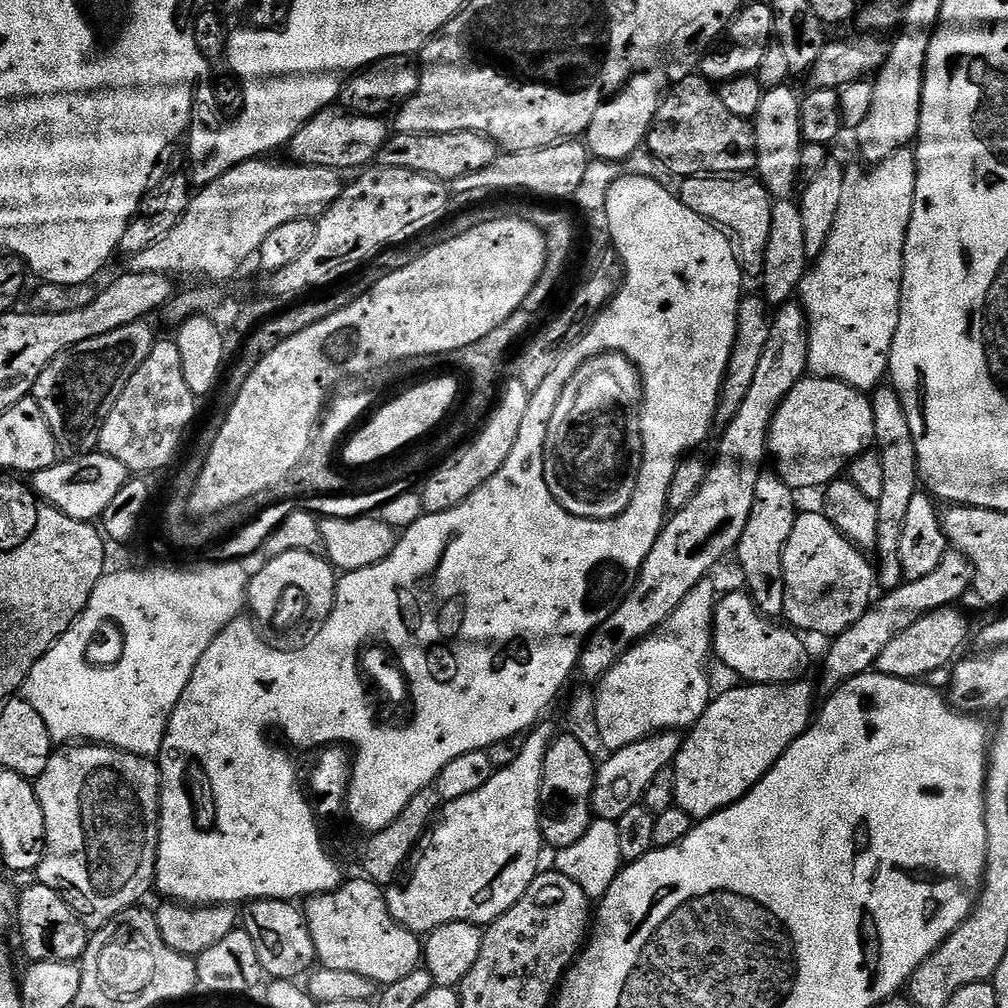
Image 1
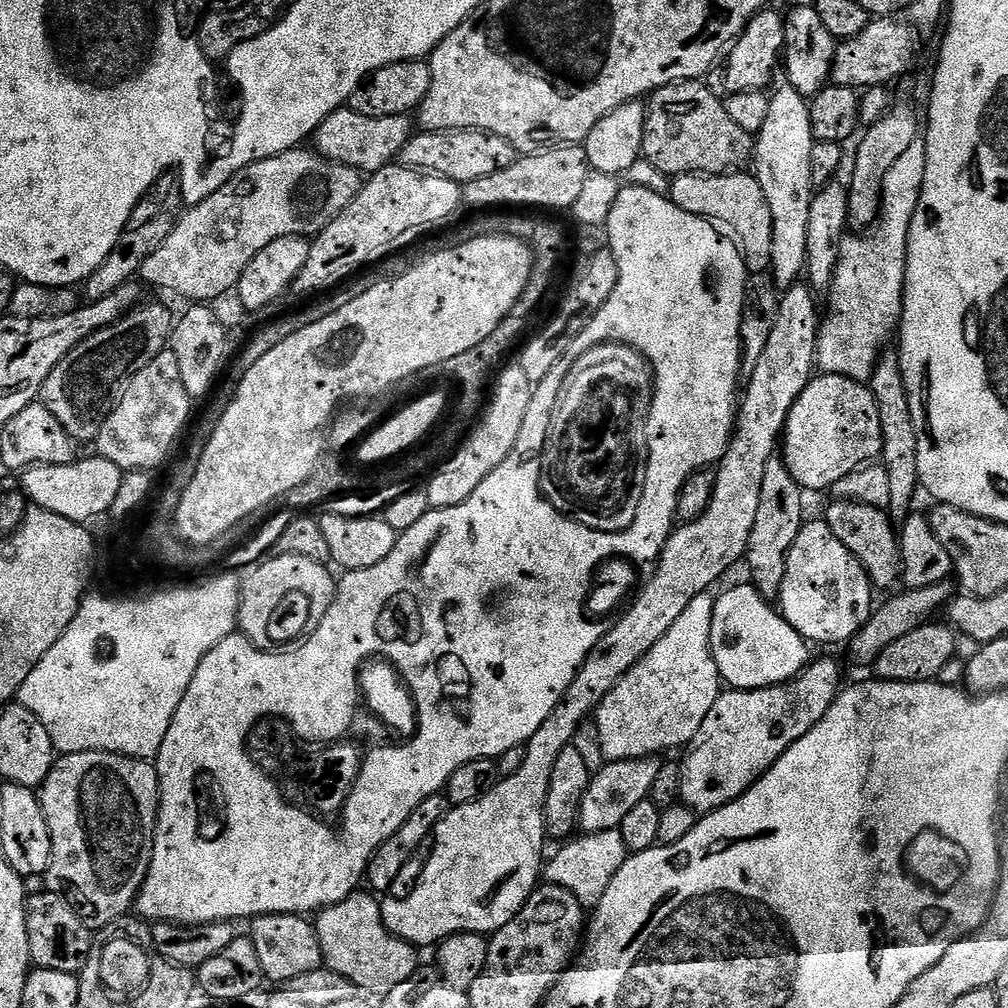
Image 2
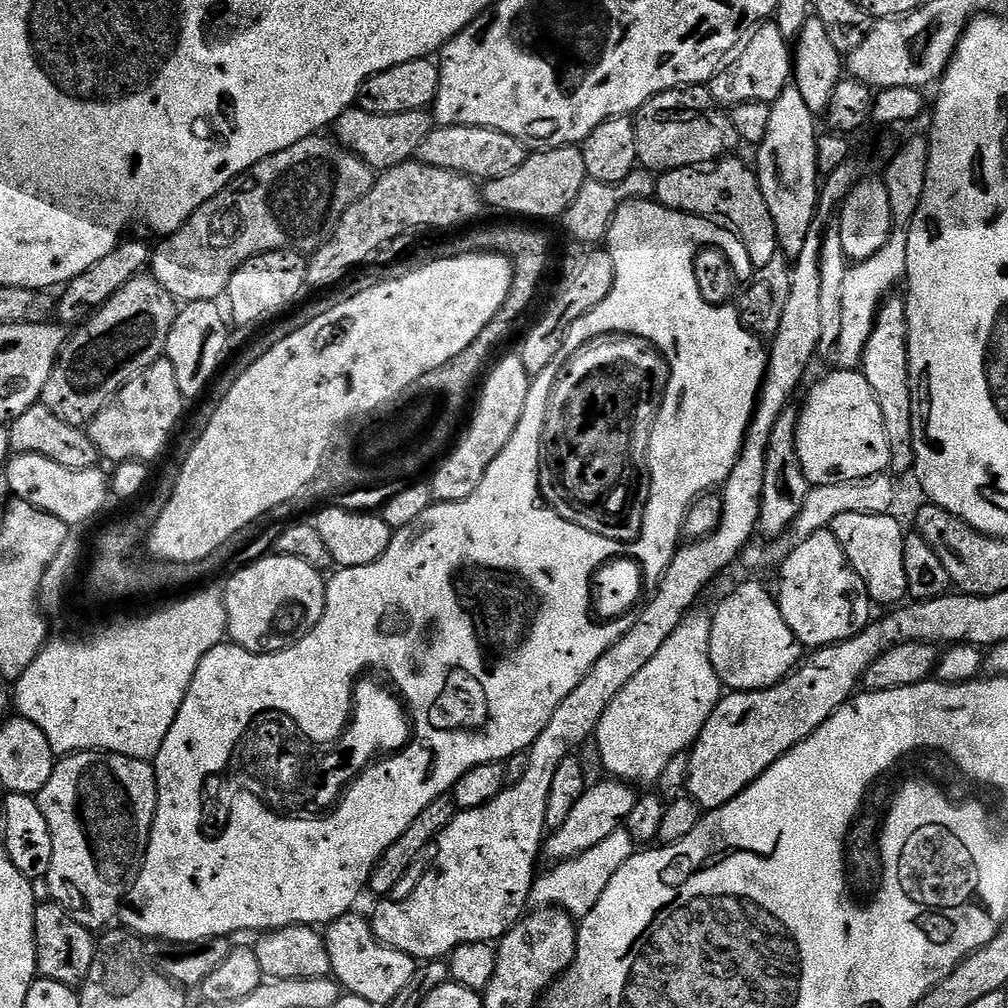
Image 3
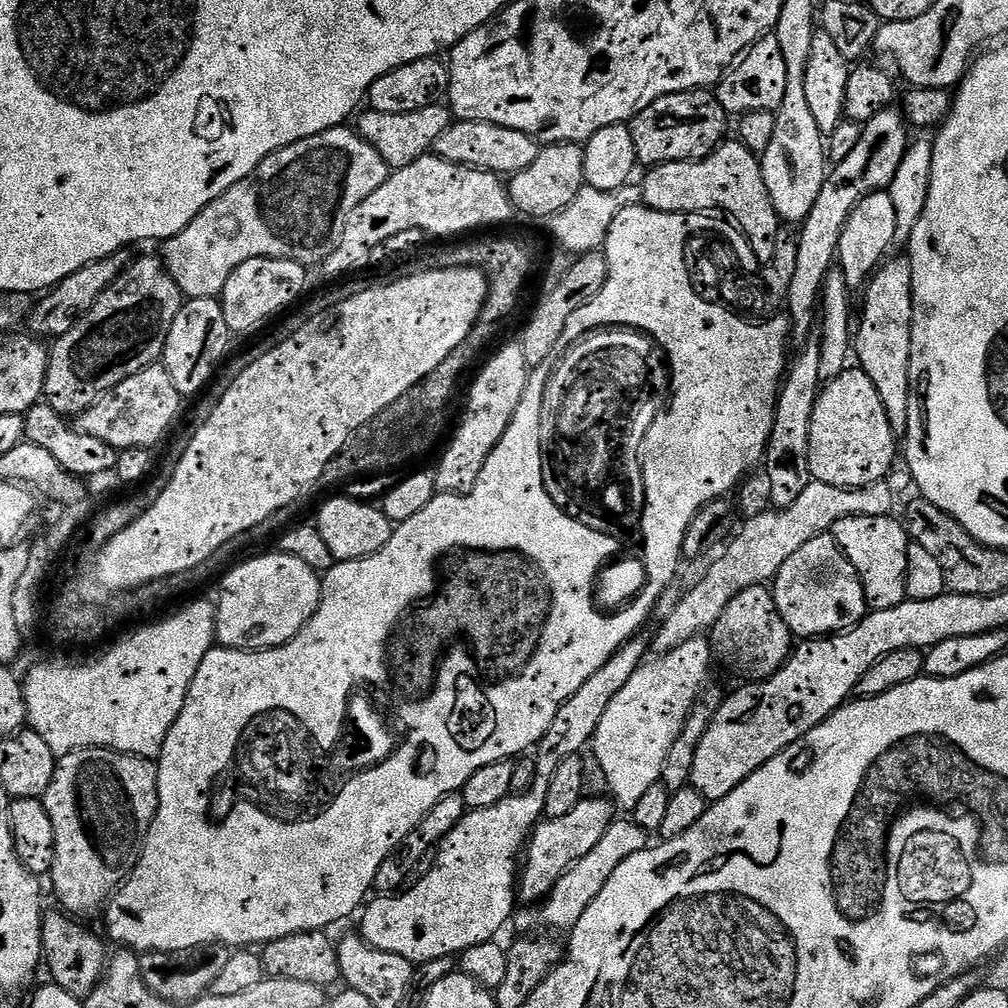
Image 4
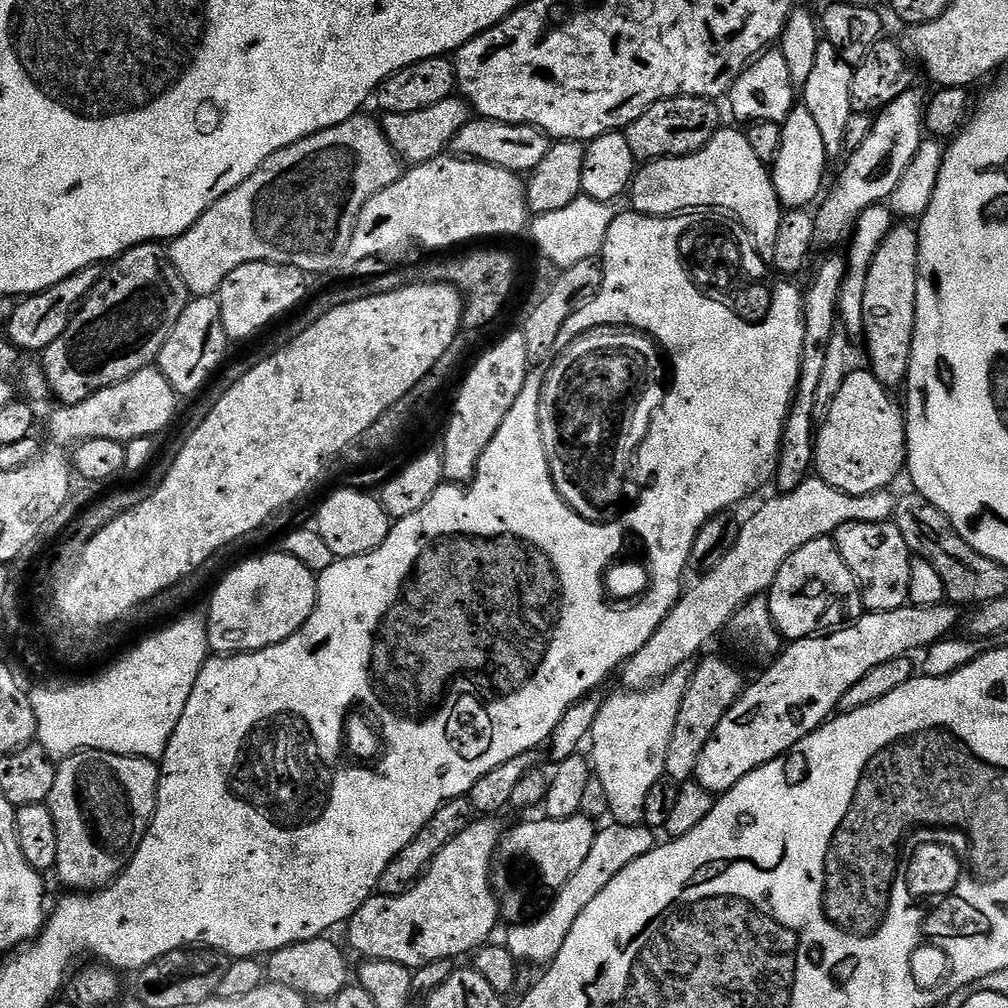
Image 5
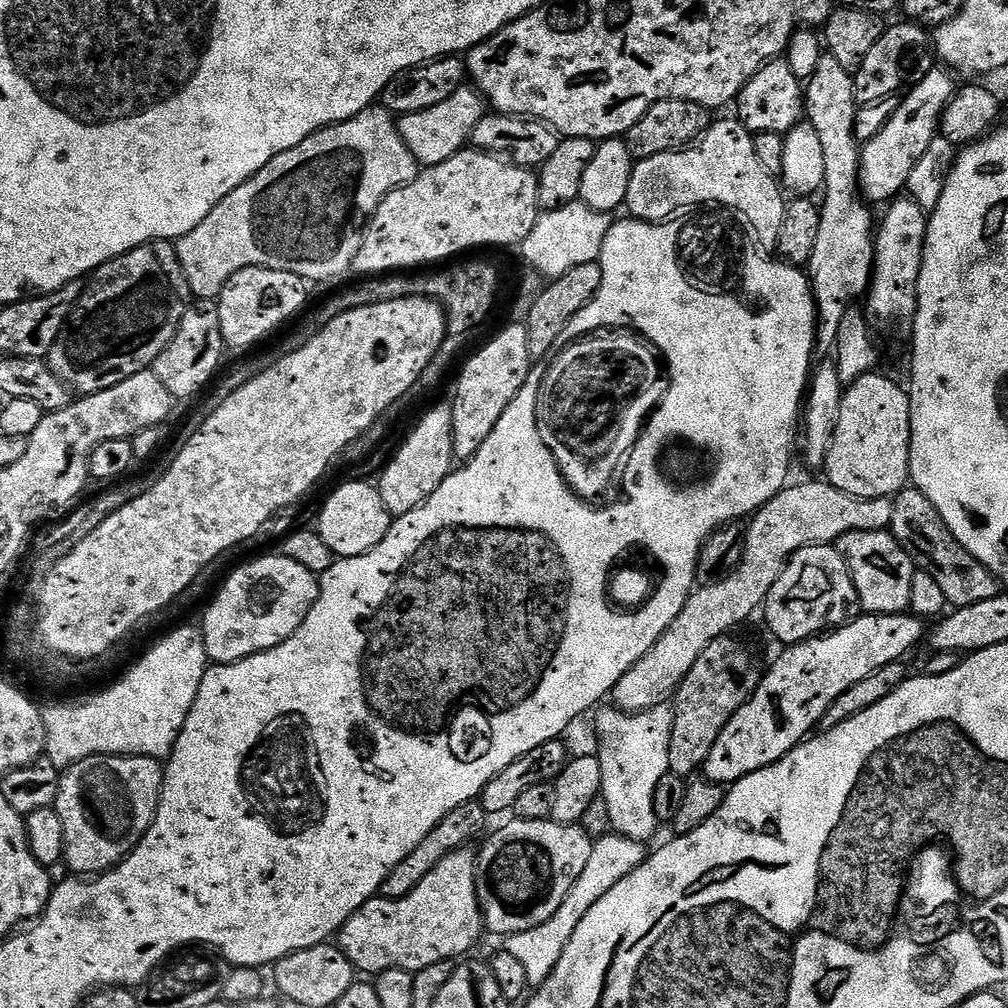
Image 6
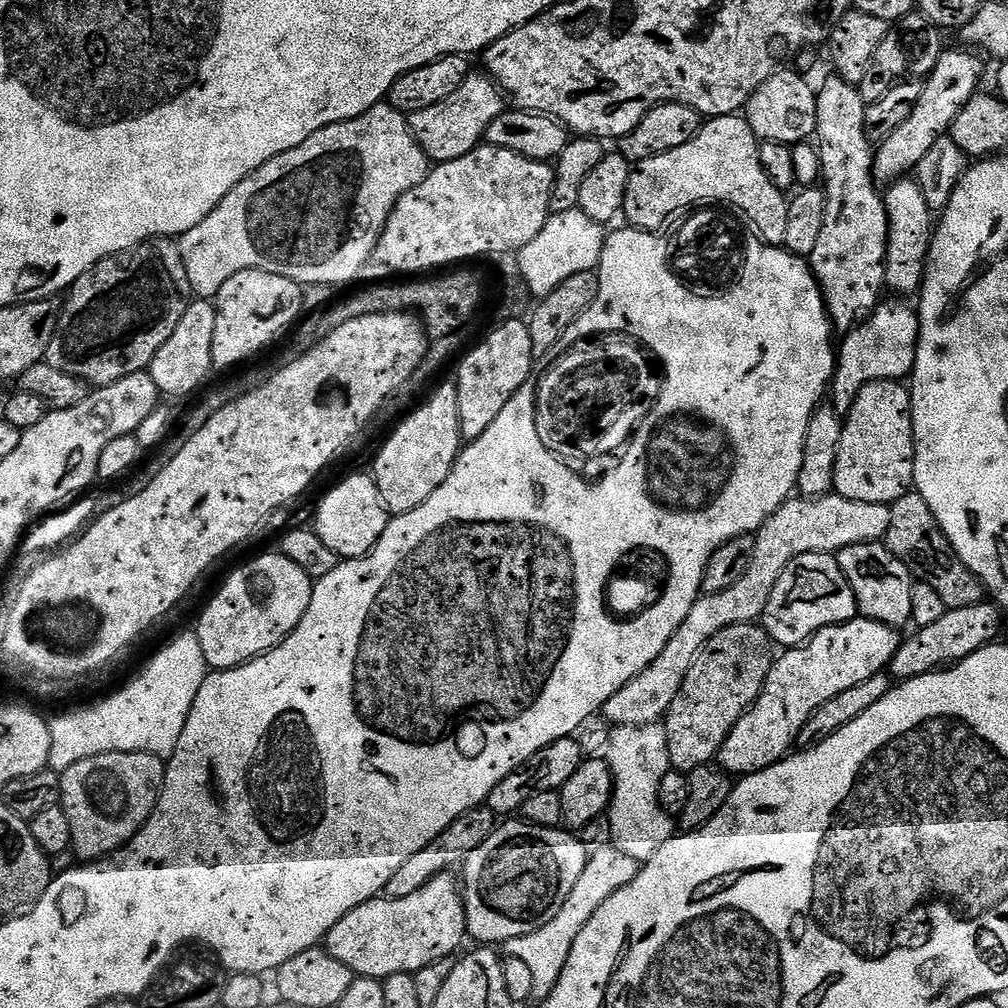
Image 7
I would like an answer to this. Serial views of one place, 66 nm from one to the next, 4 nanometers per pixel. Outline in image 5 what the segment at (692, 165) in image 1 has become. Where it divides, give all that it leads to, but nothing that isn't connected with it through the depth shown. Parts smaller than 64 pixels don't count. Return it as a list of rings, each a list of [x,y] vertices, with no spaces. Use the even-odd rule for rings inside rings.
[[[671,96],[649,106],[626,129],[630,150],[638,162],[661,160],[667,156],[689,156],[706,146],[710,138],[722,127],[717,105],[701,96]]]

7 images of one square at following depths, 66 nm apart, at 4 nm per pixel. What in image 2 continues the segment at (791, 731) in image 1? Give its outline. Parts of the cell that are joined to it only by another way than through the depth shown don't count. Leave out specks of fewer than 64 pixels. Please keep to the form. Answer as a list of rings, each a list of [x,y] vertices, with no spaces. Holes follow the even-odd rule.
[[[816,658],[800,675],[784,684],[748,691],[721,691],[683,753],[682,803],[698,814],[707,814],[744,796],[775,766],[777,758],[830,710],[841,688],[839,662]]]

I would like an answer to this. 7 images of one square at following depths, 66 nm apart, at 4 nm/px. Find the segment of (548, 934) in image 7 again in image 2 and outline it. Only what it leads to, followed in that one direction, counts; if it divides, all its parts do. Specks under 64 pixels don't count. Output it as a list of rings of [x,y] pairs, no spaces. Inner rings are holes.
[[[619,828],[580,834],[561,843],[557,848],[560,849],[553,856],[551,853],[543,865],[543,879],[549,884],[557,884],[570,890],[570,894],[574,894],[574,898],[578,898],[578,902],[586,910],[595,909],[602,894],[606,894],[610,882],[614,882],[614,874],[622,870],[630,855],[626,842],[622,842]]]

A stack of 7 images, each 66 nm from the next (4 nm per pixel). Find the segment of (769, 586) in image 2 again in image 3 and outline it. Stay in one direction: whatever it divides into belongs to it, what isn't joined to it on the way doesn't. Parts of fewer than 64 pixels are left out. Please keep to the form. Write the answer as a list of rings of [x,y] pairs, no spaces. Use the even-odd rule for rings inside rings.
[[[789,406],[782,410],[778,422],[774,422],[774,430],[770,430],[770,446],[766,454],[766,482],[762,486],[760,499],[760,527],[761,533],[780,538],[792,527],[792,523],[802,510],[802,502],[806,502],[810,485],[806,474],[802,470],[802,462],[798,458],[796,445],[796,431],[800,421],[800,408]]]

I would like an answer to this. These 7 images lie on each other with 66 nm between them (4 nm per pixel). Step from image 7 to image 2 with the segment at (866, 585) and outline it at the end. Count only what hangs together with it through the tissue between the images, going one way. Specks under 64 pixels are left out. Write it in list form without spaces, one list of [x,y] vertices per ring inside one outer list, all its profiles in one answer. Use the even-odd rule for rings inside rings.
[[[833,499],[832,505],[822,513],[824,523],[834,530],[834,538],[858,558],[858,562],[866,570],[873,589],[892,588],[901,579],[900,570],[900,542],[897,529],[892,528],[893,521],[889,513],[883,508],[875,508],[857,500]]]

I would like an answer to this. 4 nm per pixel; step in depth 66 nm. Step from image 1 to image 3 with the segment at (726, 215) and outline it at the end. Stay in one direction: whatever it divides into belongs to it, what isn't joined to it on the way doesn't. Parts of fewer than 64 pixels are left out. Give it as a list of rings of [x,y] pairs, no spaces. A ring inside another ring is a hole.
[[[721,158],[714,166],[705,168],[697,166],[661,172],[654,180],[654,196],[670,210],[704,216],[738,234],[746,246],[746,254],[750,254],[753,269],[757,269],[778,255],[780,243],[774,230],[774,218],[770,218],[770,206],[766,206],[766,198],[762,198],[755,171],[742,161],[732,159],[736,158]]]

